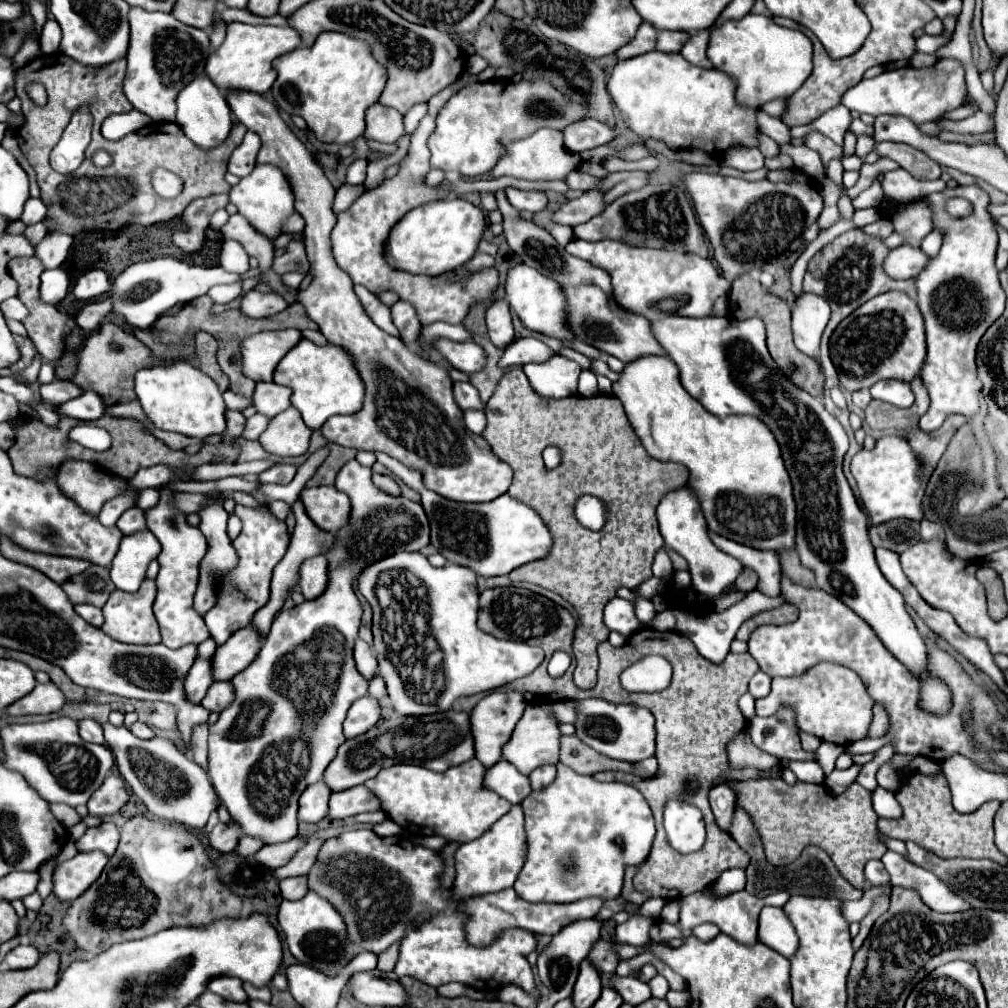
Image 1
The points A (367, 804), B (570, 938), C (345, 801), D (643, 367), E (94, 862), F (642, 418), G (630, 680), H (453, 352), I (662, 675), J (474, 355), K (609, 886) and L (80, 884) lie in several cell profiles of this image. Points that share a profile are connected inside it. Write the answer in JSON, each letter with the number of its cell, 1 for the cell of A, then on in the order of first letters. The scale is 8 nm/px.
{"A":1,"B":2,"C":1,"D":3,"E":4,"F":3,"G":5,"H":6,"I":5,"J":6,"K":7,"L":4}

